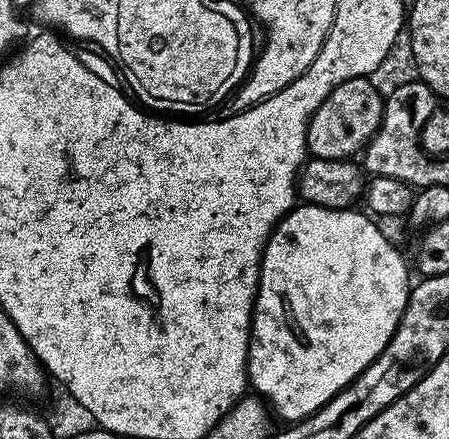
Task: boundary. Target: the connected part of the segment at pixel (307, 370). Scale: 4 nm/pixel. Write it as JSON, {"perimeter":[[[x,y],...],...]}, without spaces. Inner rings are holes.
{"perimeter":[[[311,204],[295,205],[270,233],[262,253],[262,271],[258,277],[258,294],[254,298],[254,317],[250,324],[250,355],[246,361],[246,377],[253,393],[263,399],[277,417],[279,414],[284,420],[283,423],[302,422],[308,416],[315,414],[324,404],[328,404],[345,386],[353,384],[380,356],[380,352],[384,352],[384,348],[398,331],[406,305],[410,303],[412,281],[410,282],[410,270],[406,267],[401,252],[382,235],[381,228],[377,226],[379,223],[369,213],[359,210],[358,208],[330,210],[328,207]]]}

